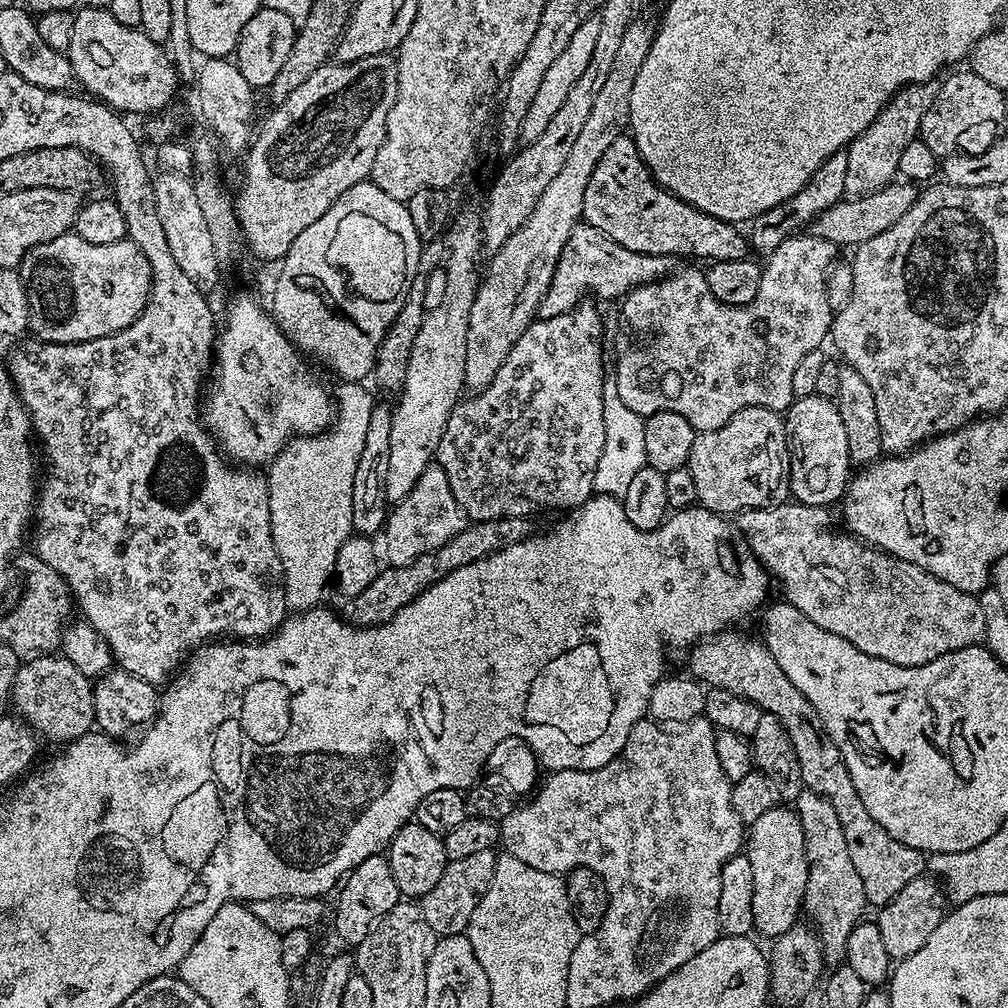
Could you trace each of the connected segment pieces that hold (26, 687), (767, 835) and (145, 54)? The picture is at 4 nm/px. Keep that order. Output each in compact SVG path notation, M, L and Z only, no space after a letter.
M41 654L25 659L16 671L10 704L20 711L19 719L43 739L71 742L93 731L96 711L92 686L90 677L62 654Z
M777 806L766 810L766 814L747 829L746 855L754 873L755 931L767 938L786 934L786 930L801 919L808 881L806 838L795 807Z
M84 6L75 13L74 30L66 55L72 67L75 83L81 84L89 97L108 105L117 114L133 112L134 115L144 118L167 109L167 104L176 96L178 77L171 55L161 45L150 42L150 38L146 38L146 34L142 34L139 28L122 26L122 22L117 22L114 14L110 14L107 8Z

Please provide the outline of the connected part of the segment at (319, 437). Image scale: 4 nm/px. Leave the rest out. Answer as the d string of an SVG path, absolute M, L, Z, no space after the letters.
M340 382L334 388L334 419L330 427L316 433L315 436L298 436L289 440L288 445L282 449L278 455L272 459L271 464L267 465L266 475L268 478L268 493L270 494L270 530L274 538L274 546L278 550L278 558L282 562L284 571L284 597L288 603L289 609L307 610L317 607L324 596L324 591L329 590L330 581L333 579L335 570L335 555L338 554L339 547L342 546L345 539L353 535L352 530L352 511L350 510L350 498L354 490L354 470L358 470L358 458L362 454L362 445L366 443L366 430L370 427L370 414L374 397L367 392L360 382Z

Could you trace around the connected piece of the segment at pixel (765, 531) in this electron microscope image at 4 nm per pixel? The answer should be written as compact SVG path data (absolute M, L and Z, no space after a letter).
M785 502L769 508L750 508L739 513L738 516L739 531L748 541L748 547L751 548L752 553L759 557L760 563L775 579L776 576L780 579L780 584L784 587L785 594L788 595L785 596L787 603L793 604L799 612L806 614L806 618L810 618L810 622L814 622L814 626L822 626L822 630L826 630L838 638L846 638L846 642L850 642L850 646L858 646L858 650L862 650L862 654L870 654L874 658L882 658L886 662L894 662L898 666L922 666L934 662L934 658L938 658L942 654L950 654L954 650L962 650L966 646L985 643L986 614L979 599L973 593L958 590L958 586L950 586L950 582L942 582L942 578L930 574L922 566L918 566L914 562L906 562L889 552L883 552L881 548L868 544L867 541L861 540L859 536L854 536L847 530L841 530L839 527L836 529L832 525L830 513L828 508Z

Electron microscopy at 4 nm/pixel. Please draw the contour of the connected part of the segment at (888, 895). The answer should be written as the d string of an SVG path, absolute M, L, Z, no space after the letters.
M740 630L718 632L693 644L687 653L687 671L705 685L730 690L754 702L763 712L780 719L790 734L790 740L794 742L805 789L814 789L822 794L832 803L834 810L838 810L838 822L842 822L844 827L850 859L854 862L854 870L858 870L858 878L862 878L862 890L866 890L869 905L888 904L894 894L905 889L925 871L925 853L898 842L898 838L890 838L890 834L886 834L886 830L874 822L870 810L866 810L862 798L858 798L858 790L854 790L854 778L850 778L850 770L846 770L846 762L835 740L826 734L818 718L818 710L810 706L810 698L806 698L806 694L798 690L790 678L786 678L782 666L774 662L774 654L770 654L764 643L757 637L755 640L736 631Z

